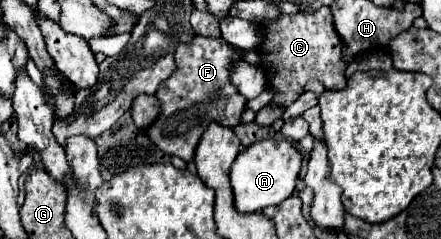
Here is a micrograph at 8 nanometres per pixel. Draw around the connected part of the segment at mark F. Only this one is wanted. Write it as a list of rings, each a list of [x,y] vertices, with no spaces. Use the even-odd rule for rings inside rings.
[[[194,36],[192,42],[180,44],[174,62],[176,70],[168,80],[160,84],[160,106],[162,112],[156,122],[146,130],[146,136],[166,154],[178,156],[186,162],[194,158],[194,150],[208,126],[218,122],[222,126],[234,128],[240,124],[240,116],[246,110],[248,100],[230,82],[230,68],[242,60],[240,50],[234,50],[224,38]],[[180,70],[186,72],[180,72]],[[190,102],[190,110],[188,110]]]

